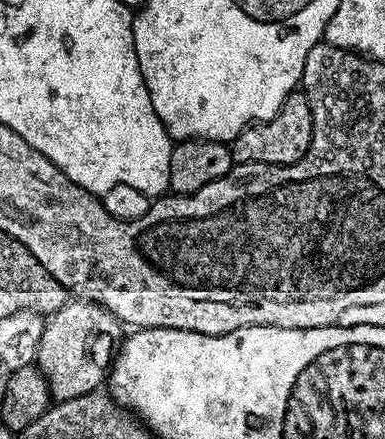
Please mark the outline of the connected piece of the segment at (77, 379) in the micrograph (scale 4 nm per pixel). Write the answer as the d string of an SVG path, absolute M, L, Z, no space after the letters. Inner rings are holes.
M67 301L64 308L45 319L38 345L36 366L43 370L49 393L61 400L97 391L107 381L116 347L123 338L124 327L112 312L94 302Z

